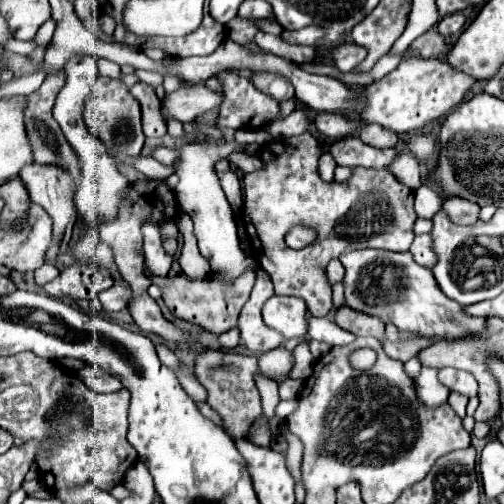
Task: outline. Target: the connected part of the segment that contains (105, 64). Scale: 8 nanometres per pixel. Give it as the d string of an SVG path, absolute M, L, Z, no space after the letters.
M101 58L99 60L99 72L101 72L101 76L105 76L105 78L113 78L113 80L119 80L119 66L115 64L115 62L109 62L109 60L105 60L105 58Z

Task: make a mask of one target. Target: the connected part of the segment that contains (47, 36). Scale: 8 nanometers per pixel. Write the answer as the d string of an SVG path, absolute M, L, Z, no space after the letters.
M47 20L47 24L43 24L43 28L39 28L39 32L37 32L37 36L35 36L35 42L47 44L47 42L53 38L55 28L57 28L57 22L55 22L55 20Z

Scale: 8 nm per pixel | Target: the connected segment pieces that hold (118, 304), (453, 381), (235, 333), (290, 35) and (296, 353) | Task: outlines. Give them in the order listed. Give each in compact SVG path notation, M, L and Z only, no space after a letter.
M115 284L109 290L103 290L99 294L105 312L119 312L121 308L125 308L129 296L131 296L131 290L125 288L125 286L121 286L121 284Z
M443 368L439 372L439 382L447 386L451 392L459 392L469 398L477 394L477 380L469 372L461 372L455 368Z
M233 328L233 330L229 330L229 332L223 332L221 336L219 336L219 342L225 346L225 348L235 348L237 344L239 344L239 328Z
M305 26L303 30L293 30L293 32L283 32L283 40L287 40L289 44L309 44L309 46L317 46L325 36L325 28L321 26Z
M305 338L293 350L293 368L291 368L289 376L307 380L307 376L311 376L311 372L313 372L313 356L309 352L309 338Z

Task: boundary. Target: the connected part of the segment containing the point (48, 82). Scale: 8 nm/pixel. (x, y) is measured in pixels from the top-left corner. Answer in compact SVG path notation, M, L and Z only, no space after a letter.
M63 72L49 74L43 80L41 88L27 96L27 106L23 110L23 116L25 116L25 132L27 132L27 138L29 138L29 144L31 144L33 160L35 162L39 162L39 164L59 164L59 166L67 168L73 174L73 178L79 178L81 176L81 170L79 170L79 164L77 164L77 156L71 150L69 142L65 140L59 124L51 116L51 108L55 104L55 96L57 96L57 92L61 90L63 84L65 84L65 74Z

